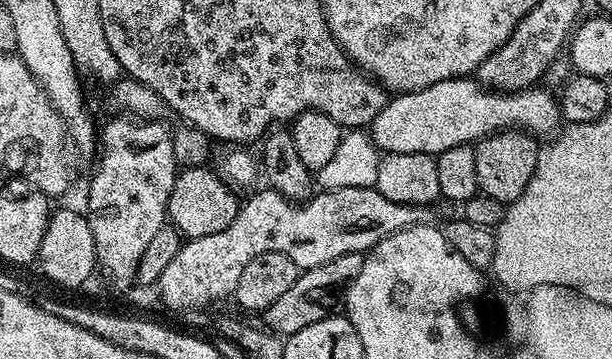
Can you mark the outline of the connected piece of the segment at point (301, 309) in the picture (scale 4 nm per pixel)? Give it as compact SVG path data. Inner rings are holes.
M345 253L328 263L320 263L320 267L303 269L297 279L266 309L261 310L261 324L273 334L283 338L291 337L296 331L304 331L304 327L312 327L312 323L320 323L320 319L335 316L343 308L346 300L346 288L360 275L363 254Z

